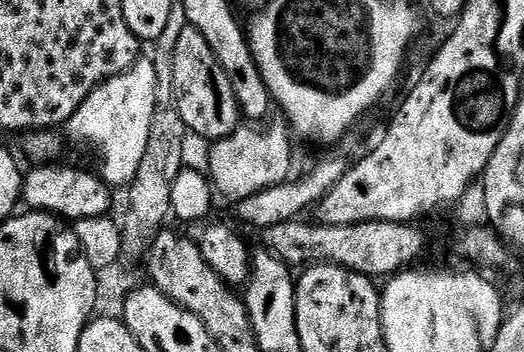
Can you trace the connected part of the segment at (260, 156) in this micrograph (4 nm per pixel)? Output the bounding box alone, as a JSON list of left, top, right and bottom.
[208,116,293,201]

